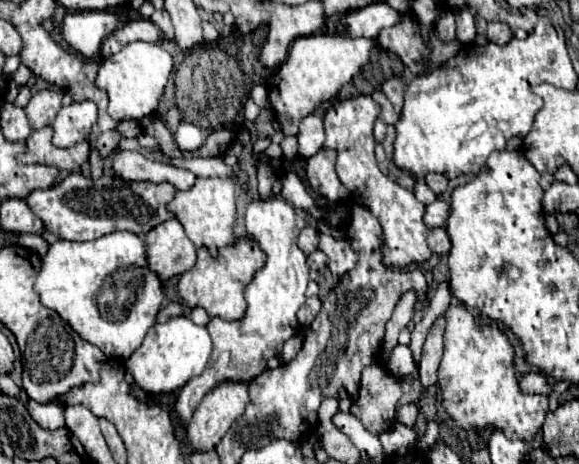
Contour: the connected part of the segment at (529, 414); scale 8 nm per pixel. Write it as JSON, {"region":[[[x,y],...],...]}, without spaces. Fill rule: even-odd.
{"region":[[[451,305],[447,309],[447,325],[445,325],[445,349],[439,365],[439,387],[443,397],[443,407],[449,417],[455,421],[457,427],[471,431],[471,429],[485,429],[495,427],[503,431],[509,439],[533,441],[537,431],[541,429],[545,415],[547,415],[547,395],[525,395],[519,387],[521,375],[515,371],[515,349],[509,337],[495,325],[479,325],[475,317],[465,309],[465,305]]]}

